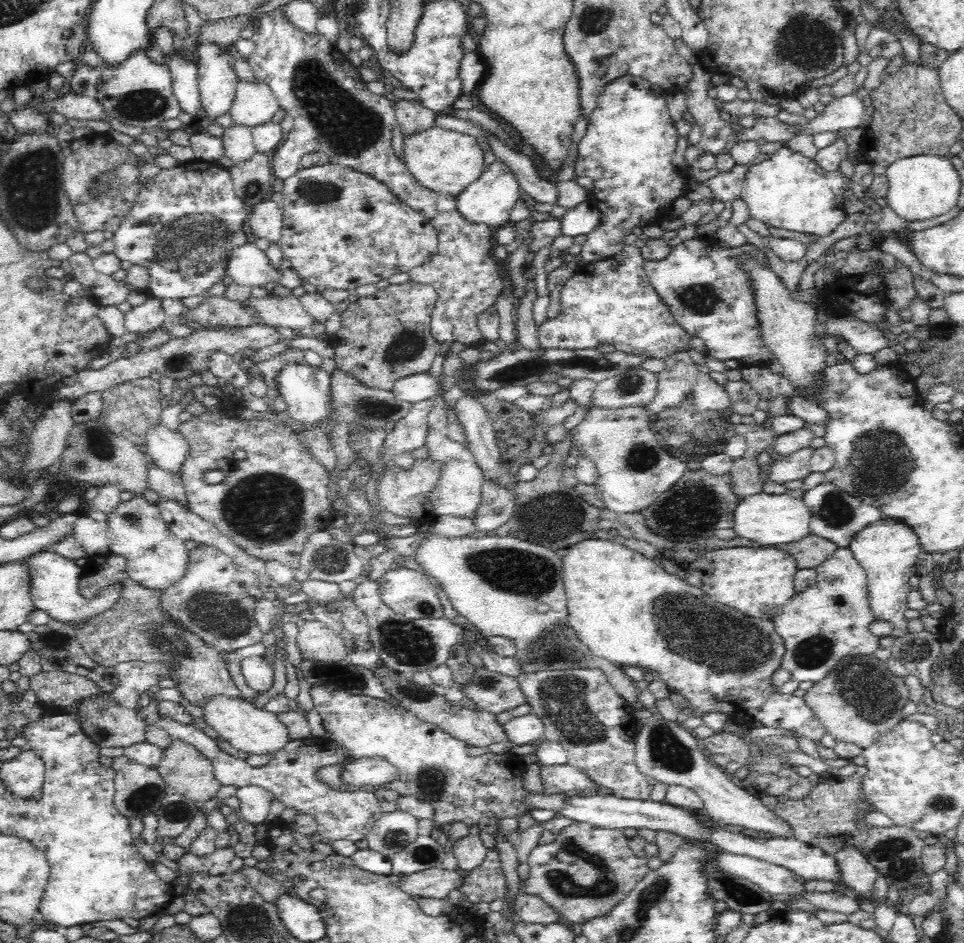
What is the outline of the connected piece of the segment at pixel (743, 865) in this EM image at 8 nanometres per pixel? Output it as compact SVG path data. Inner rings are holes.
M722 852L716 866L726 873L741 876L765 889L768 894L799 895L805 893L806 881L787 868L777 867L748 855Z

